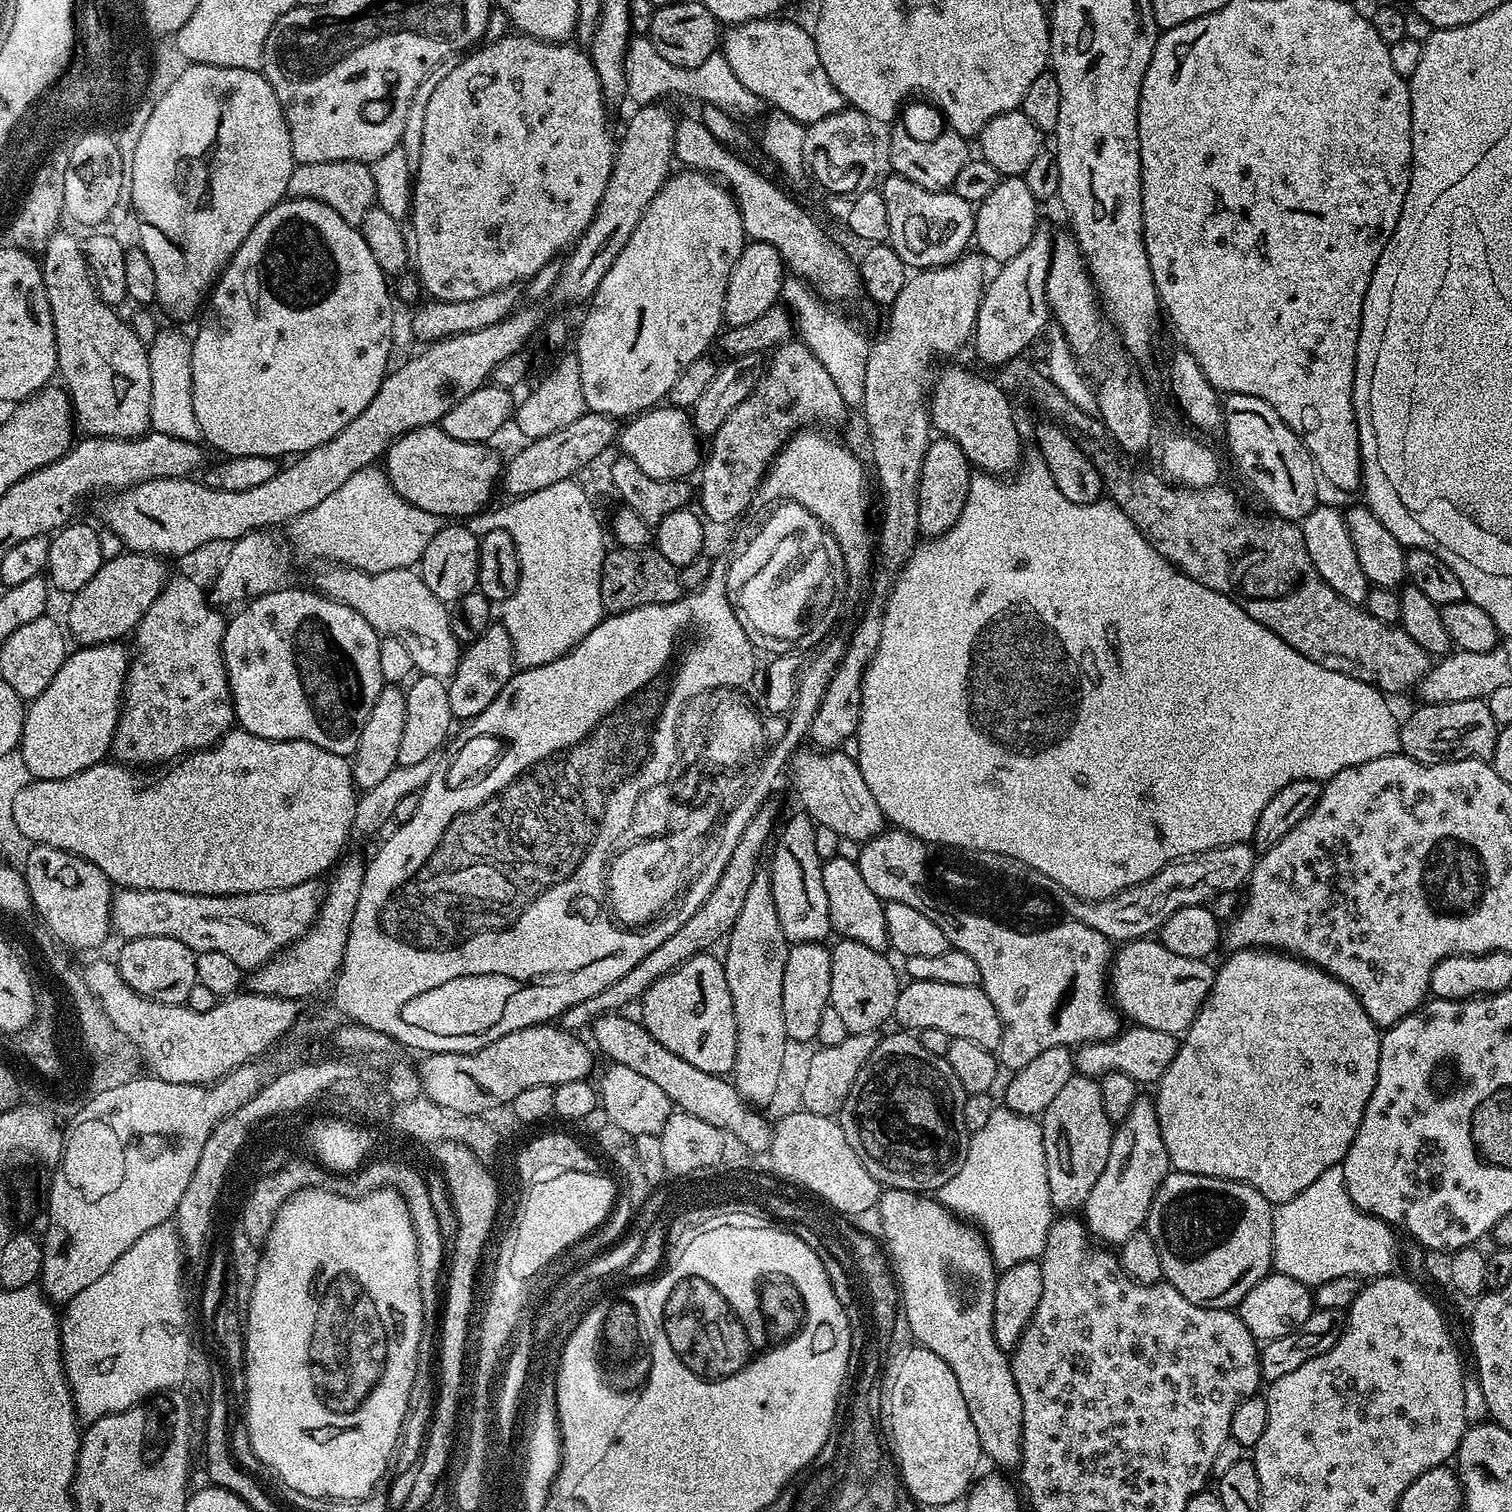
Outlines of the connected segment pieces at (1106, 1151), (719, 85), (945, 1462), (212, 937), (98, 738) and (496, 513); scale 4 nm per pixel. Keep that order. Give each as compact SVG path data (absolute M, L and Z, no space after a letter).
M1073 1074L1054 1102L1046 1106L1039 1125L1042 1146L1046 1150L1046 1178L1052 1207L1060 1214L1075 1213L1072 1212L1075 1208L1076 1211L1083 1209L1086 1198L1090 1198L1090 1190L1094 1190L1094 1182L1098 1182L1102 1170L1106 1170L1106 1158L1110 1158L1114 1124L1102 1107L1099 1079Z
M640 34L629 39L624 65L626 66L626 96L628 100L633 100L633 105L650 104L664 98L660 96L668 96L671 92L677 92L680 96L689 96L692 100L700 100L701 105L713 104L714 107L722 109L738 122L765 115L766 103L763 98L742 86L742 83L735 77L734 70L730 70L730 62L726 62L723 51L712 52L710 58L706 58L706 62L702 62L698 66L683 68L674 66L674 62L666 62L666 58L662 58L662 54L658 54L651 39L647 35Z
M913 1346L910 1354L900 1360L900 1365L891 1375L892 1389L888 1392L888 1428L892 1431L890 1448L904 1488L917 1505L929 1504L932 1510L946 1502L964 1500L977 1479L976 1467L982 1461L982 1453L978 1430L974 1430L974 1422L970 1422L970 1410L966 1410L966 1398L962 1398L954 1370L950 1370L938 1354Z
M319 879L307 880L298 886L279 888L273 892L255 892L245 896L199 896L189 892L174 890L138 890L120 888L112 897L112 928L124 940L134 938L178 938L193 952L218 950L226 954L241 970L255 970L264 967L294 941L301 940L311 928L316 915L320 912L320 902L324 899L325 889Z
M113 642L77 647L64 657L50 686L27 705L18 751L32 778L70 778L101 763L111 753L124 698L124 680L128 676L130 652L124 646Z
M575 479L554 482L546 490L509 499L509 504L501 508L481 511L466 524L477 534L497 528L514 538L520 577L518 590L502 601L502 623L510 634L520 668L542 666L562 658L606 615L600 589L606 528L600 525L587 490L576 483Z

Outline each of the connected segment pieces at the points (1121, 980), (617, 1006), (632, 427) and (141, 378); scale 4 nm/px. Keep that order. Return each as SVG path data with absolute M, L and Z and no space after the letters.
M1156 938L1129 940L1115 949L1110 965L1110 996L1133 1025L1183 1034L1212 993L1216 974L1210 965L1208 960L1182 958L1182 954L1166 950Z
M772 802L761 804L750 818L750 822L746 822L746 830L740 832L738 846L734 846L730 860L719 869L714 880L716 883L714 890L710 890L710 898L706 898L706 902L702 902L700 909L694 914L690 914L686 923L678 926L678 930L674 930L674 934L670 934L670 938L666 938L666 942L662 942L662 946L654 946L654 950L650 950L650 954L646 954L646 958L642 958L642 962L638 962L638 966L634 966L634 970L622 974L622 978L618 978L618 982L610 982L610 986L606 986L606 990L602 990L602 994L598 994L594 998L586 998L586 1002L578 1002L578 1006L570 1006L570 1010L566 1010L563 1014L563 1027L576 1034L581 1031L579 1028L587 1029L607 1012L620 1012L627 1009L624 1008L627 1004L635 1005L655 980L674 971L678 966L682 966L690 958L712 950L719 940L721 943L731 932L734 922L738 922L738 914L742 914L742 905L746 903L750 882L754 882L757 872L762 868L760 855L763 852L765 855L777 824L776 808Z
M657 406L639 413L619 429L618 448L641 468L642 474L659 480L684 480L702 463L702 444L692 426L692 417L683 408Z
M58 230L42 249L44 270L44 298L50 302L56 339L56 367L59 379L72 402L74 420L84 424L89 437L103 436L109 441L123 442L144 435L152 427L150 422L150 362L148 349L132 329L131 323L119 316L111 304L102 302L96 282L88 271L83 243L65 230Z

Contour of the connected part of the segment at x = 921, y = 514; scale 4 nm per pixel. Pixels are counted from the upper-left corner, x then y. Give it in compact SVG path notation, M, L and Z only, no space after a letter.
M933 438L928 444L926 456L922 458L920 481L918 482L918 526L919 535L924 538L941 536L947 528L954 526L968 497L968 487L974 469L968 463L962 446L947 438Z

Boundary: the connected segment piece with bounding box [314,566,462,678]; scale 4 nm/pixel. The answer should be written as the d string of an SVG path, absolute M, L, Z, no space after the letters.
M324 566L321 568L324 569L316 576L315 591L322 596L329 596L331 600L337 600L354 610L358 610L358 614L362 614L362 618L366 618L366 622L370 622L372 629L379 632L381 637L398 638L398 642L402 642L402 646L406 646L406 650L410 653L412 667L417 673L441 678L452 677L460 661L462 644L456 640L454 630L451 629L449 605L434 594L430 594L430 586L426 586L419 571L410 568L386 570L385 572L363 572L357 568L343 566Z

